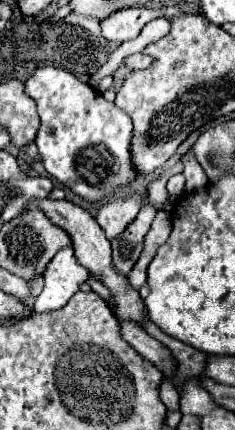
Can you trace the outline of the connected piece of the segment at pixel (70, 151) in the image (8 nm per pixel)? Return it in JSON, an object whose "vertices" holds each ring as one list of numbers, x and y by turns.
{"vertices":[[39,67,25,83,25,93,37,103,41,129,35,143,51,177,91,201,101,201,133,183,135,171,129,155,133,125,125,111,105,101,91,85,57,67]]}

